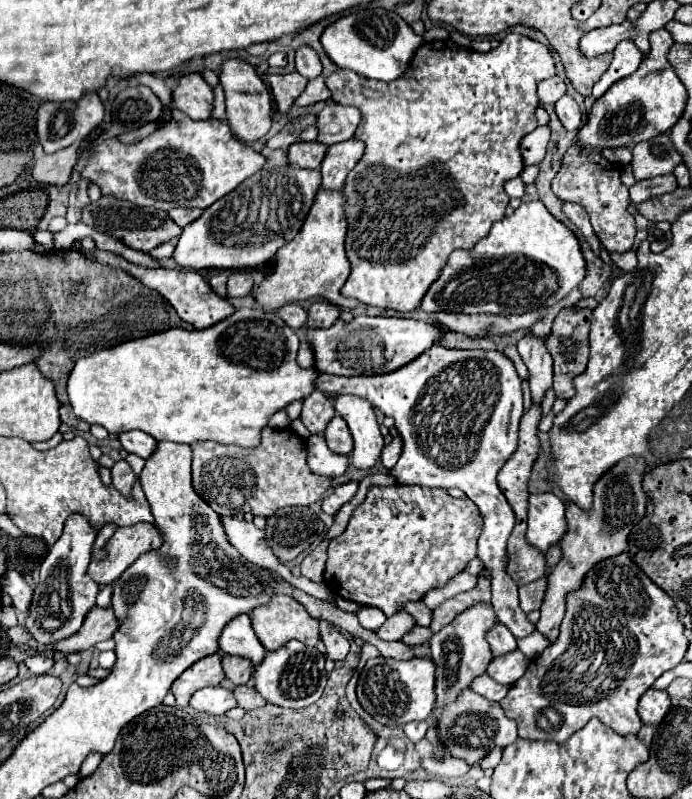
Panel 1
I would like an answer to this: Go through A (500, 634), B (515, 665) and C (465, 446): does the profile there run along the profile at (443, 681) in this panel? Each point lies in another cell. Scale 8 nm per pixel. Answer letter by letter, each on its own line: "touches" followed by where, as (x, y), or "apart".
A: touches (487, 641)
B: touches (488, 664)
C: touches (493, 611)

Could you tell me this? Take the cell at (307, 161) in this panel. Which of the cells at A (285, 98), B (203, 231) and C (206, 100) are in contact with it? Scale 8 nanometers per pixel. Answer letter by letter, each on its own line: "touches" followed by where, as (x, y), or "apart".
A: apart
B: touches (303, 168)
C: apart

